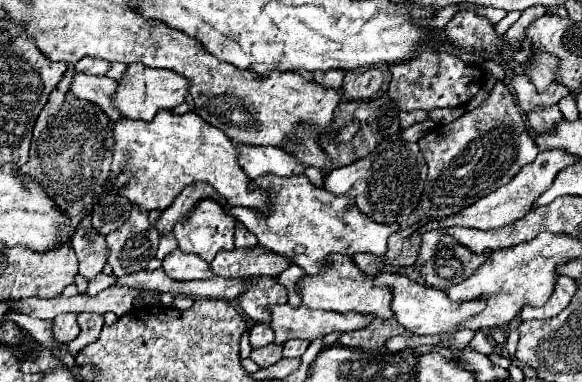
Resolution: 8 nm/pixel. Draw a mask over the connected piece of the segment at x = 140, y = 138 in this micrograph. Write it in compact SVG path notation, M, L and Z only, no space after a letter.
M158 112L152 122L128 118L116 122L112 178L116 180L112 186L116 190L122 184L128 184L120 194L132 204L138 204L140 210L166 210L186 186L208 182L228 200L228 206L244 206L262 214L270 212L270 198L262 188L256 186L248 192L250 178L238 164L238 148L224 132L200 120L196 112L186 112L182 116Z

